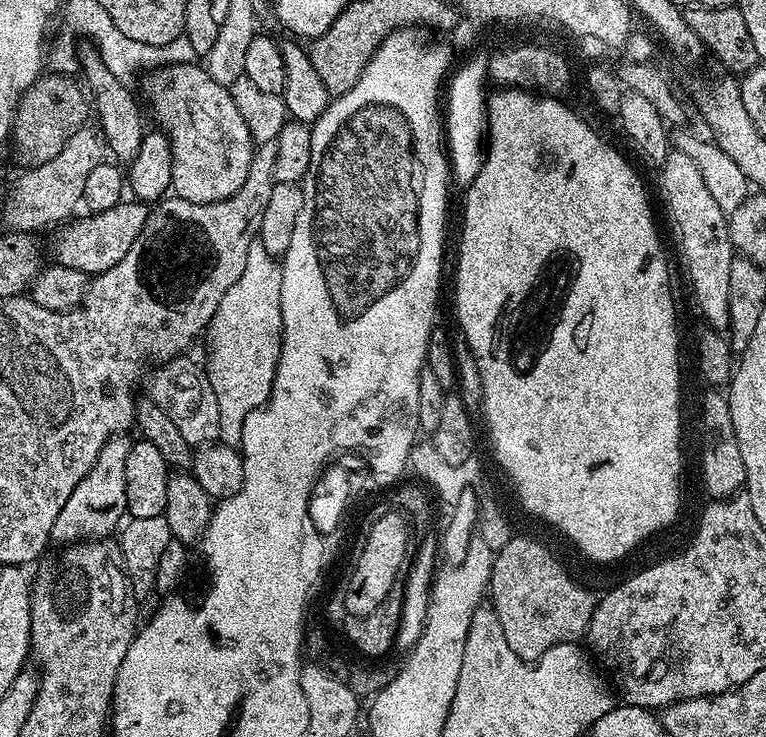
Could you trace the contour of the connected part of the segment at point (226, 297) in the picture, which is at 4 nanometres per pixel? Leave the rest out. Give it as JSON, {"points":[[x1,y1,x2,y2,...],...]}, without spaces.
{"points":[[262,243,250,246,242,278,222,294,218,310,206,329,208,364,206,371,214,394,218,394,220,440,239,445,242,426,251,412,259,412,268,403,282,346,282,270,281,261,271,256]]}

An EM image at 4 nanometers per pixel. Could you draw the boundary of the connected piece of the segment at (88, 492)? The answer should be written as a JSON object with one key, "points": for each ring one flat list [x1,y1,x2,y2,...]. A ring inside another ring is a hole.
{"points":[[121,434,112,436,98,450,98,458,94,458,94,466,74,486,74,494,66,498,66,506,54,518,51,539,57,540,57,545,67,546,77,542,91,540,93,538,106,538,117,531,118,525,125,519,128,507,126,506,126,457,130,455,133,446,131,439],[116,523,117,528,116,528],[116,528,116,529,115,529]]}

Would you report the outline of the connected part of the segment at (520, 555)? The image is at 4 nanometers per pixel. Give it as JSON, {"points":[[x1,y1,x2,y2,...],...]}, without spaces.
{"points":[[516,534,495,553,490,606,498,614,502,634,506,634,506,642,518,658,535,662,547,657,559,644,579,641,587,633,596,601,597,597,580,588,579,582,552,557,551,550,536,540]]}

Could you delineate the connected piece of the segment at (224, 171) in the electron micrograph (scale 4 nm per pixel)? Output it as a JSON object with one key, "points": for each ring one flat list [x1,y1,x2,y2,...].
{"points":[[174,63,163,69,158,77,148,81,144,92,148,95,148,104,152,107,152,116,168,137,172,147,172,186,175,199,186,202,218,202,235,194,246,182,252,165,254,141,246,126,246,118,238,114,238,106,234,106,231,91,225,85,214,82,210,78,207,67,199,63]]}

